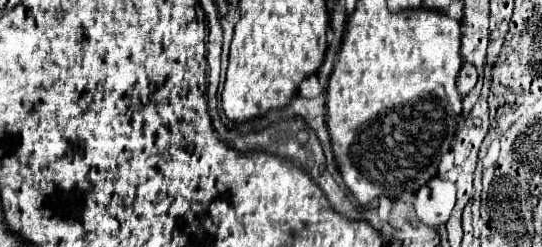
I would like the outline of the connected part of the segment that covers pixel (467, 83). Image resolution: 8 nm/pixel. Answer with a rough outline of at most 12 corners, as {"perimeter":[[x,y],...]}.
{"perimeter":[[465,61],[457,75],[457,91],[461,95],[475,87],[477,69]]}

